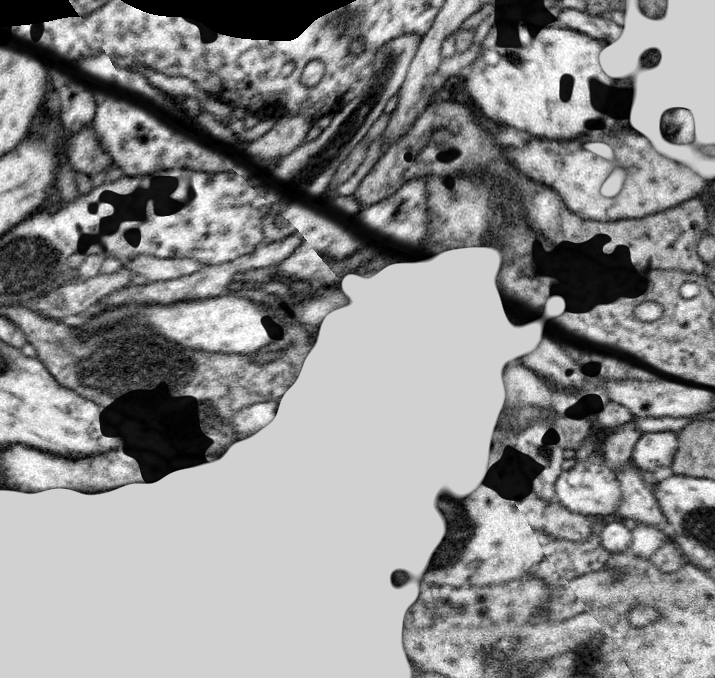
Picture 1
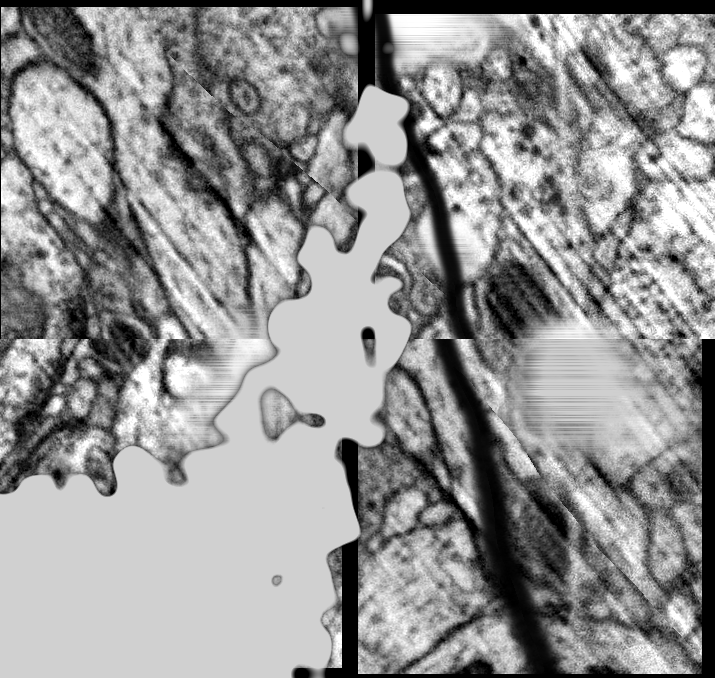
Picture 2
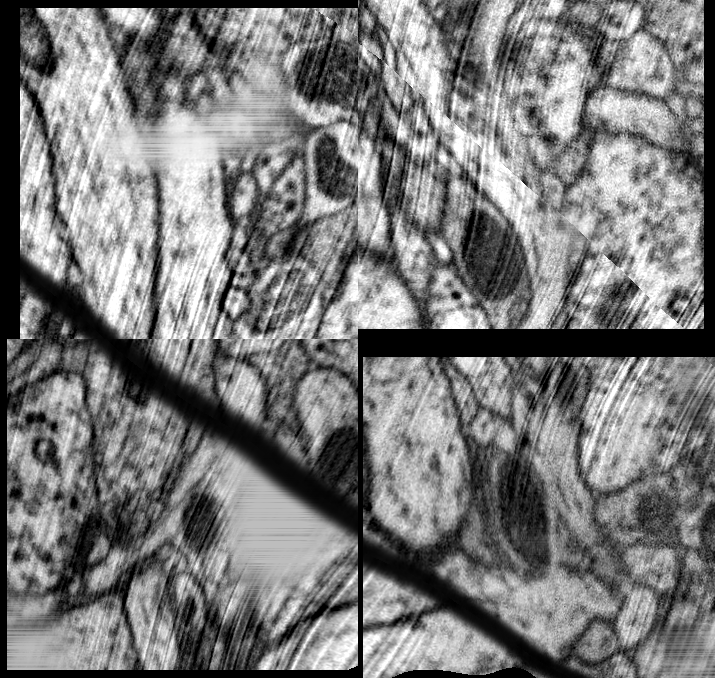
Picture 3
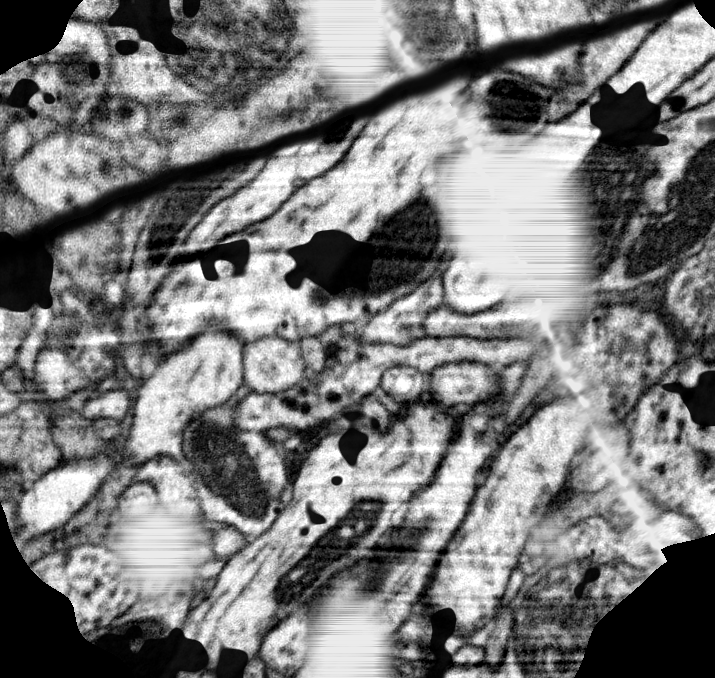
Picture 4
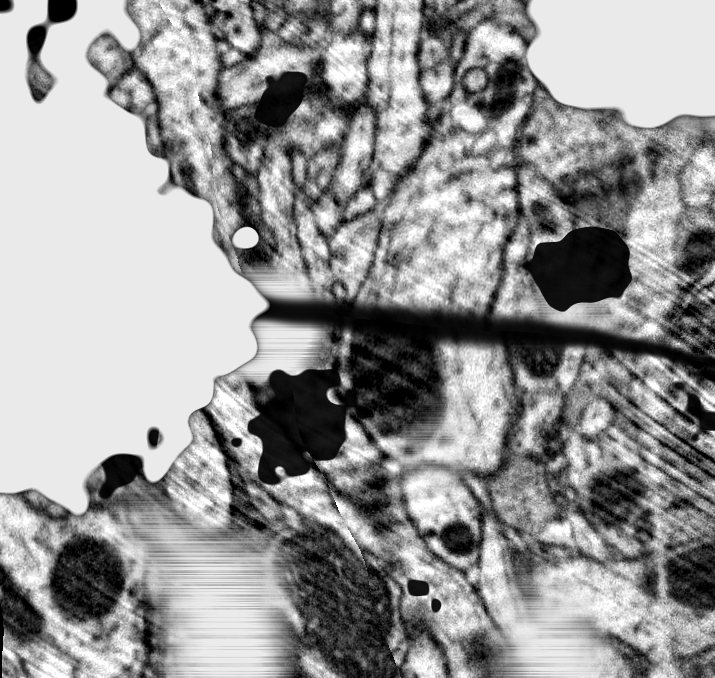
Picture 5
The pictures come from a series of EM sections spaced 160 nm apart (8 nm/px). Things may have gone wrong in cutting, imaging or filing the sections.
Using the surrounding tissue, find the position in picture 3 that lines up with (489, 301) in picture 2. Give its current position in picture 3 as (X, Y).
(473, 279)

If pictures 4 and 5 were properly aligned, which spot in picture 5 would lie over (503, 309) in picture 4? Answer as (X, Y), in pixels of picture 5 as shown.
(311, 480)

